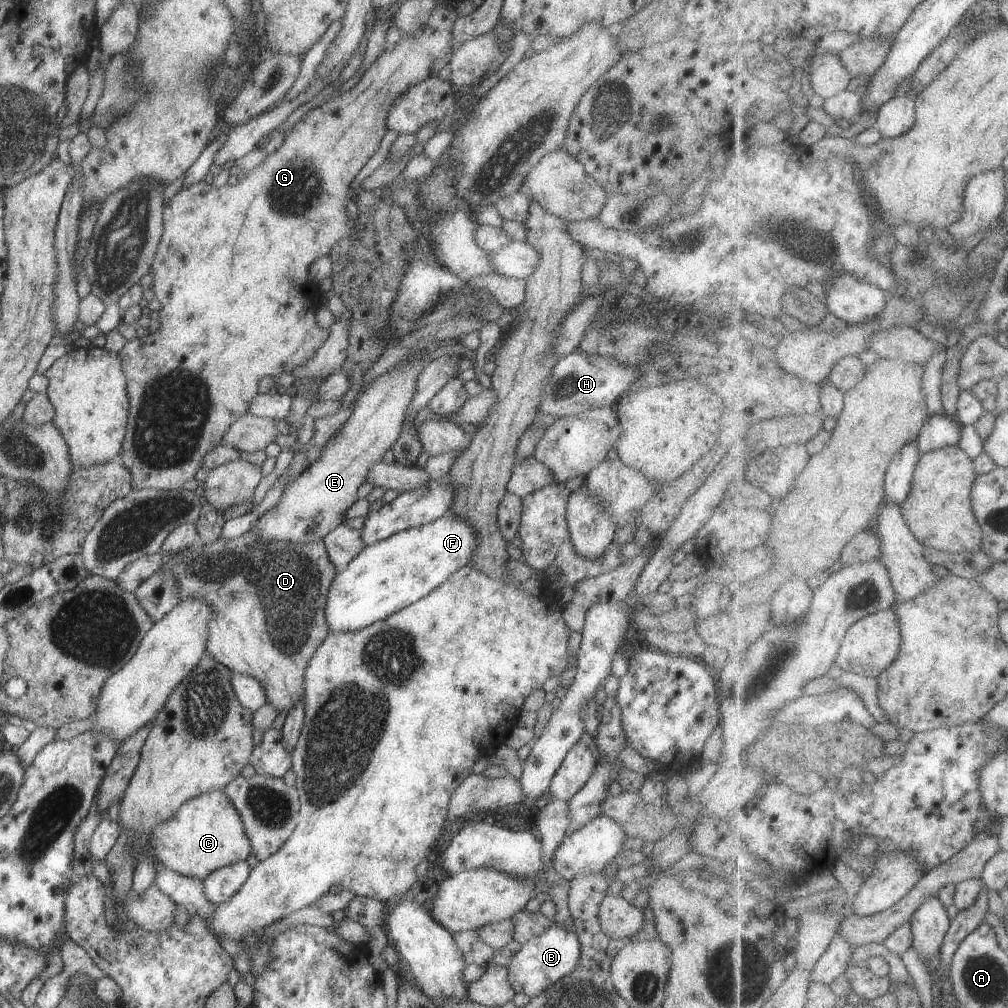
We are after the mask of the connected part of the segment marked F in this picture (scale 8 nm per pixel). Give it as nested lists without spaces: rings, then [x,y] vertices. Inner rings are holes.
[[[448,512],[442,518],[420,528],[406,529],[376,544],[365,545],[344,569],[336,573],[331,582],[325,606],[325,619],[329,630],[335,633],[360,630],[376,621],[383,621],[391,614],[428,596],[451,574],[469,564],[476,543],[477,536],[469,522]]]

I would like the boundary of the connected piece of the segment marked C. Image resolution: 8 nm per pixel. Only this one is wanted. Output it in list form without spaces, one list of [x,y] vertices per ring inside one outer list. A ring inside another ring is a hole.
[[[222,791],[203,793],[186,801],[167,821],[163,821],[153,830],[150,834],[150,848],[159,864],[178,874],[201,881],[219,868],[245,861],[251,854],[251,844],[241,816]]]

